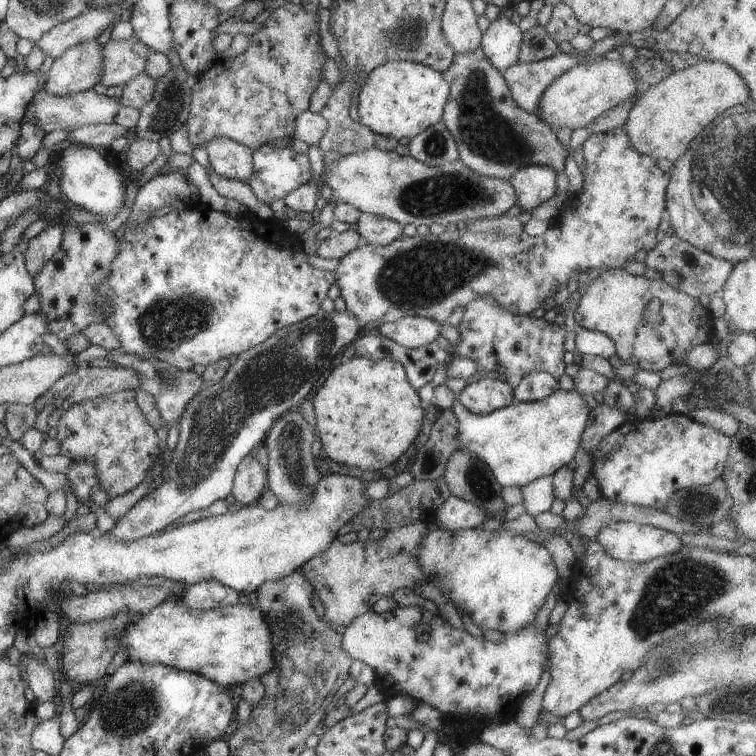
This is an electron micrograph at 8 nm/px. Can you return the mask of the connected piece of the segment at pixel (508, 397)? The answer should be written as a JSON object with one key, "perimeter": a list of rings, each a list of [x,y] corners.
{"perimeter":[[[481,379],[466,385],[458,394],[459,401],[474,414],[487,415],[515,402],[514,389],[507,381]]]}

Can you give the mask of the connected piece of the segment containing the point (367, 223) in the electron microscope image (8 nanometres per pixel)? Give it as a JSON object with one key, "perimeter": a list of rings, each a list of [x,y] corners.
{"perimeter":[[[361,213],[356,223],[359,235],[376,246],[390,244],[397,238],[404,236],[402,233],[403,224],[372,213]]]}

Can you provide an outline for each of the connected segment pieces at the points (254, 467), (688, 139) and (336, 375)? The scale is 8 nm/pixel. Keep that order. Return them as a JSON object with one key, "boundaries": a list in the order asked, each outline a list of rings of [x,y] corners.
{"boundaries":[[[[248,453],[238,465],[231,494],[234,500],[244,505],[255,504],[265,491],[267,482],[267,470]]],[[[700,59],[684,70],[672,72],[649,89],[644,88],[623,127],[633,149],[656,161],[666,158],[675,162],[716,116],[749,98],[748,85],[729,64]]],[[[354,356],[331,368],[310,396],[315,412],[315,431],[321,438],[324,455],[340,464],[362,470],[380,470],[404,456],[421,429],[425,410],[419,392],[410,384],[400,362],[380,359],[376,362]]]]}

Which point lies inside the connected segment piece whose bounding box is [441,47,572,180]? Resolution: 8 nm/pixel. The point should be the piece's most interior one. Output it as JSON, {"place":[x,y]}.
{"place":[495,137]}

